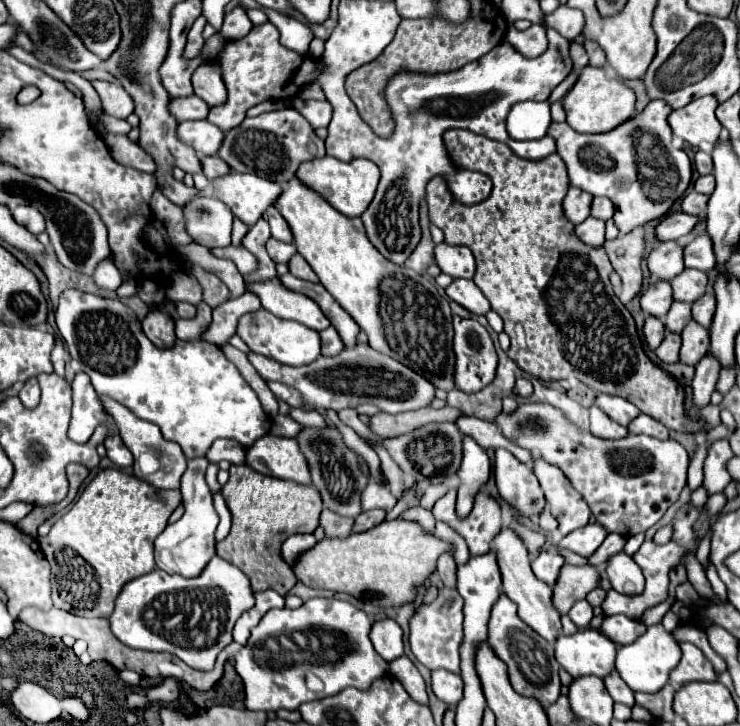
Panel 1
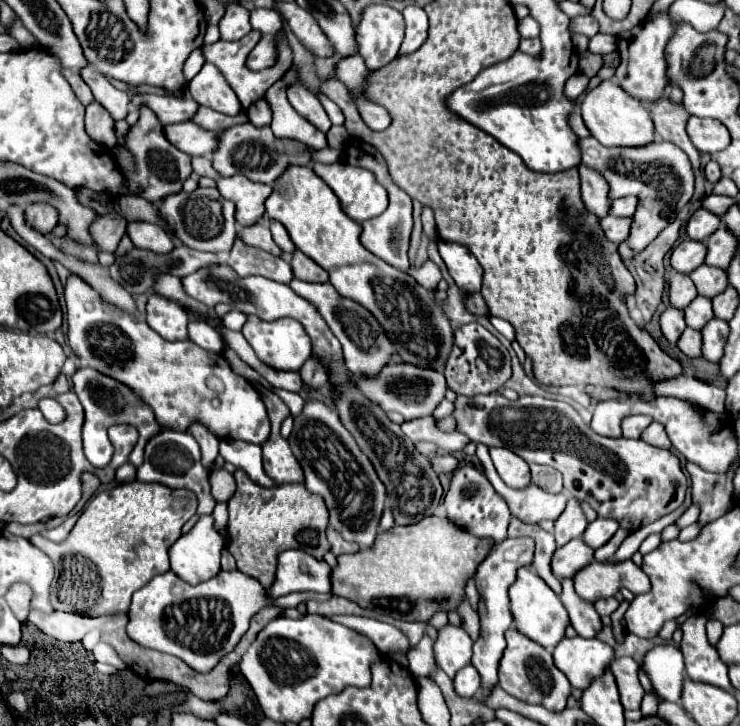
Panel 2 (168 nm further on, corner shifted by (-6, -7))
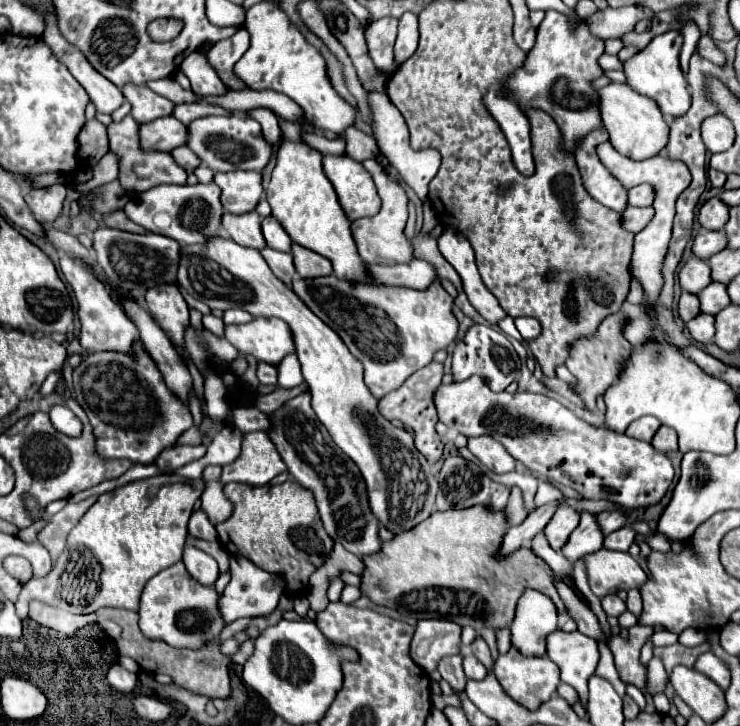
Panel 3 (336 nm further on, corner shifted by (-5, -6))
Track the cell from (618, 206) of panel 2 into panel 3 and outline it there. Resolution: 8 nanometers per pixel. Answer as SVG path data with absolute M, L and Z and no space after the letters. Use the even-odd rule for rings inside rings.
M639 184L629 190L629 206L651 206L653 204L653 192L649 184Z

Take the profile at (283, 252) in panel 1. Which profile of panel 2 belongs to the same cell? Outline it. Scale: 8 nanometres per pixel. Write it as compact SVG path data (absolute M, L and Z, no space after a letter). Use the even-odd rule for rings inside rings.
M256 223L256 225L250 225L250 227L242 227L238 231L238 237L250 245L250 247L256 247L256 249L262 249L262 251L268 251L272 255L282 255L282 251L278 249L278 245L272 241L272 235L270 235L270 229Z

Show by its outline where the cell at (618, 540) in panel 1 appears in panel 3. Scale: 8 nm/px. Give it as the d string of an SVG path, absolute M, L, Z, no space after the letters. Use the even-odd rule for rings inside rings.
M623 526L619 530L615 530L613 534L609 534L603 542L603 546L607 550L619 550L619 552L627 552L629 546L635 542L635 530L631 526Z

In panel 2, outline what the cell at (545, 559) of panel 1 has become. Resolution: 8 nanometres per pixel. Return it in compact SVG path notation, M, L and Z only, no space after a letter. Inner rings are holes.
M576 537L570 543L566 543L564 547L556 549L556 553L552 557L552 571L560 579L574 577L574 573L580 571L582 567L586 567L592 561L592 557L594 557L592 547L584 545L582 537Z

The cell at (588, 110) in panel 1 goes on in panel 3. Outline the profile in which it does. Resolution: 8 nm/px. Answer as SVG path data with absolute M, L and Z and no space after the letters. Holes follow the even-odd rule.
M607 84L605 88L597 90L597 94L599 94L599 118L603 120L603 126L609 132L609 142L617 152L633 160L643 160L663 150L663 146L667 144L669 126L665 124L653 100L639 96L627 84Z

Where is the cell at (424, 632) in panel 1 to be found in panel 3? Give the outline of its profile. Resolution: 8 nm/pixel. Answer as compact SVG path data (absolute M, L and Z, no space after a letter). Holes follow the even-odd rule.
M455 654L455 656L445 656L439 662L439 672L441 672L443 680L447 680L451 684L451 688L455 688L455 690L463 690L467 684L467 678L461 668L461 662L463 662L461 658L463 658L463 654Z

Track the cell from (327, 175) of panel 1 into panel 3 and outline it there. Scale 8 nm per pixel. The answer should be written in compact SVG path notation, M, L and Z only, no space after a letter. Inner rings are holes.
M323 156L323 170L349 220L375 216L379 212L381 200L377 188L361 162L349 156Z

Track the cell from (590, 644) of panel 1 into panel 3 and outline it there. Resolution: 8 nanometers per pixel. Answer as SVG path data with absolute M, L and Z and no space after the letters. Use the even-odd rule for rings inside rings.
M555 630L547 636L547 656L559 666L561 682L573 686L579 698L587 700L587 680L599 662L597 642L581 632Z

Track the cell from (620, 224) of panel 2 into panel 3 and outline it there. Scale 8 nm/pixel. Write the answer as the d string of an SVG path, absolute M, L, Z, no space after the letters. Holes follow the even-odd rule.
M627 206L621 214L621 226L627 230L627 232L641 232L645 228L645 224L651 220L653 216L653 208L631 208Z

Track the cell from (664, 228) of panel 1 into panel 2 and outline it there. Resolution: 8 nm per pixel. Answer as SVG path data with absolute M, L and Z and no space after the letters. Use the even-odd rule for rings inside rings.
M700 207L688 221L686 233L694 241L706 241L722 223L722 217L716 217L712 211Z

